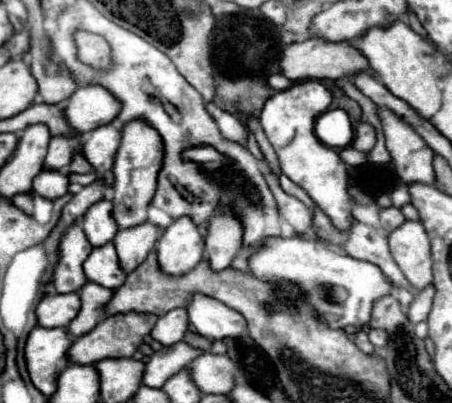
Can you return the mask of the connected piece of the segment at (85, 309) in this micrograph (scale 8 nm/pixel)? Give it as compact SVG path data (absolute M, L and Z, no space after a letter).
M87 282L79 290L79 298L81 298L81 310L67 326L67 332L73 338L83 336L97 326L97 322L103 318L103 302L111 298L111 290L103 290L103 286L95 282Z

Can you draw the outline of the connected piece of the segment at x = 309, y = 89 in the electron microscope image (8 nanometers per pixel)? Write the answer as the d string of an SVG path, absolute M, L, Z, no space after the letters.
M305 80L293 84L283 92L275 92L265 102L259 120L279 158L281 174L301 186L311 196L311 200L331 218L331 222L339 226L339 230L347 230L353 220L351 196L347 194L347 168L343 162L339 162L337 152L329 146L323 146L323 142L319 142L313 132L315 118L323 114L329 104L331 92L317 80Z

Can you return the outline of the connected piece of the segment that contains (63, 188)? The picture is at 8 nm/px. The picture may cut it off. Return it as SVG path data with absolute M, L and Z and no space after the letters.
M41 170L39 176L33 180L33 190L31 194L47 198L47 200L57 200L67 194L67 176L55 170Z

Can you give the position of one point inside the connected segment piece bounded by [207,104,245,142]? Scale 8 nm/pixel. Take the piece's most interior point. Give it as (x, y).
(231, 127)

